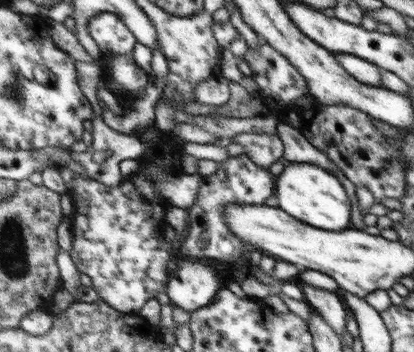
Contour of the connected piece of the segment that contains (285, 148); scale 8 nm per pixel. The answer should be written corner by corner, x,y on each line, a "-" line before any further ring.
277,123
275,135
282,143
282,157
290,163
311,163
333,173
339,170
325,154
306,140
300,131
287,123

